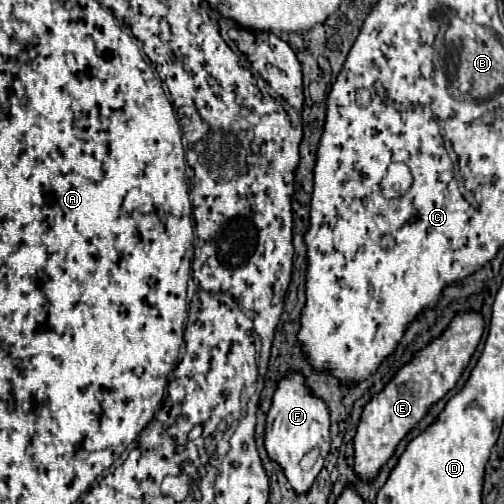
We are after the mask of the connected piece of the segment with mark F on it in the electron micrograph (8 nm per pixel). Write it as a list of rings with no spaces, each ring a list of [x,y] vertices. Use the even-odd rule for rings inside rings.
[[[293,374],[289,378],[283,378],[277,384],[277,390],[273,396],[273,406],[267,414],[265,450],[267,450],[267,456],[283,468],[285,478],[291,484],[291,490],[295,494],[307,494],[309,492],[309,488],[313,486],[313,482],[315,482],[317,474],[321,472],[321,466],[329,454],[329,444],[331,444],[329,410],[323,404],[323,400],[309,394],[309,390],[303,384],[303,376]],[[313,450],[317,450],[319,456],[317,456],[315,464],[311,466],[311,470],[303,472],[299,464]]]

